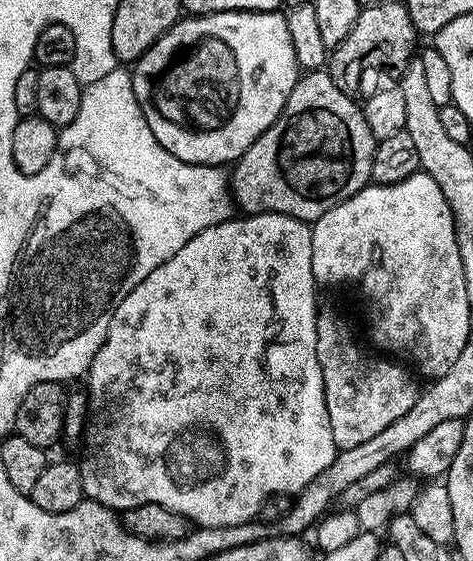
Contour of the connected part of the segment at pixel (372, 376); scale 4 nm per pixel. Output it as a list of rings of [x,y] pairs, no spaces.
[[[318,311],[317,364],[321,364],[323,373],[329,428],[339,450],[348,450],[357,444],[365,444],[365,440],[373,440],[373,436],[377,436],[377,432],[385,432],[393,420],[401,420],[420,396],[420,387],[415,387],[414,380],[402,370],[404,367],[398,361],[386,362],[383,359],[386,357],[371,354],[366,354],[355,343],[350,324],[337,311]]]

